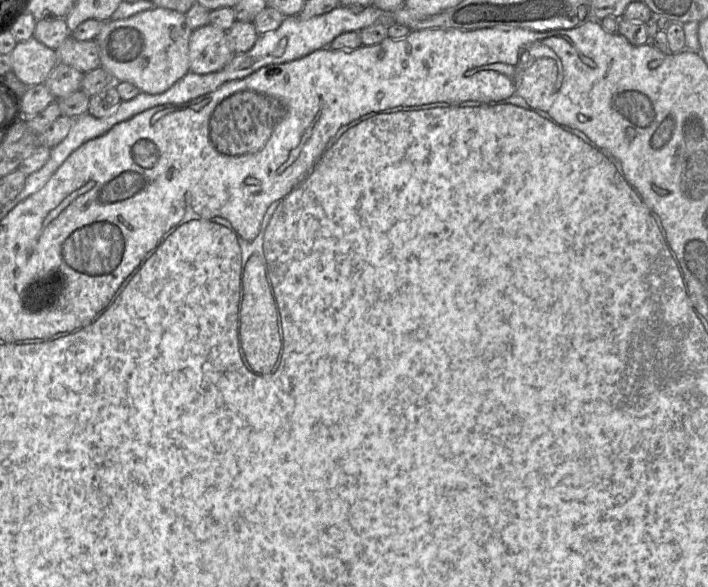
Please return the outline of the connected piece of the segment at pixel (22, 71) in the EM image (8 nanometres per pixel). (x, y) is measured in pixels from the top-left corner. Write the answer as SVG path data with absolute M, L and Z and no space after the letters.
M31 37L25 42L17 42L11 52L11 59L12 71L27 87L44 83L52 69L59 62L57 51L42 44L35 37Z

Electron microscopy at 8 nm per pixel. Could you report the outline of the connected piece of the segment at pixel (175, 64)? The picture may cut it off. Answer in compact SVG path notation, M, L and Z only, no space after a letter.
M153 7L129 18L108 20L95 37L101 67L109 72L114 82L129 82L141 92L161 94L186 75L189 69L189 40L192 29L186 15L163 7Z

